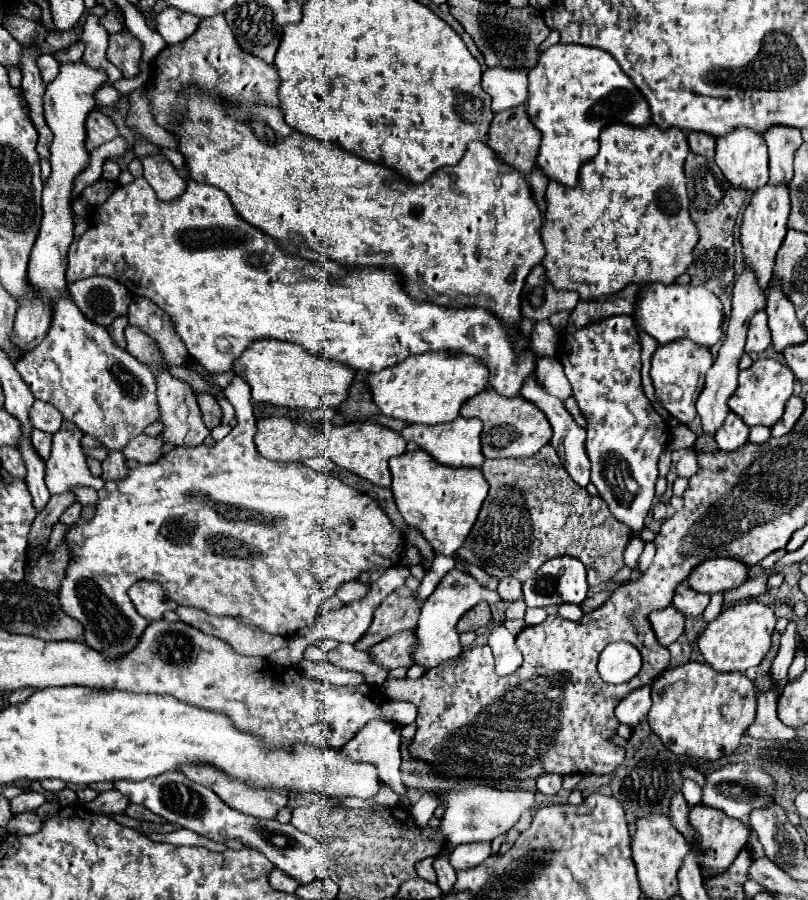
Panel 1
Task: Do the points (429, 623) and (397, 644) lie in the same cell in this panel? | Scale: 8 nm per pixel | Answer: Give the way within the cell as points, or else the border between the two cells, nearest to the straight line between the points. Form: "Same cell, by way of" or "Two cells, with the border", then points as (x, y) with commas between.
Two cells, with the border (413, 664), (413, 659), (411, 658), (411, 656), (414, 652), (414, 647), (417, 643), (414, 630)

